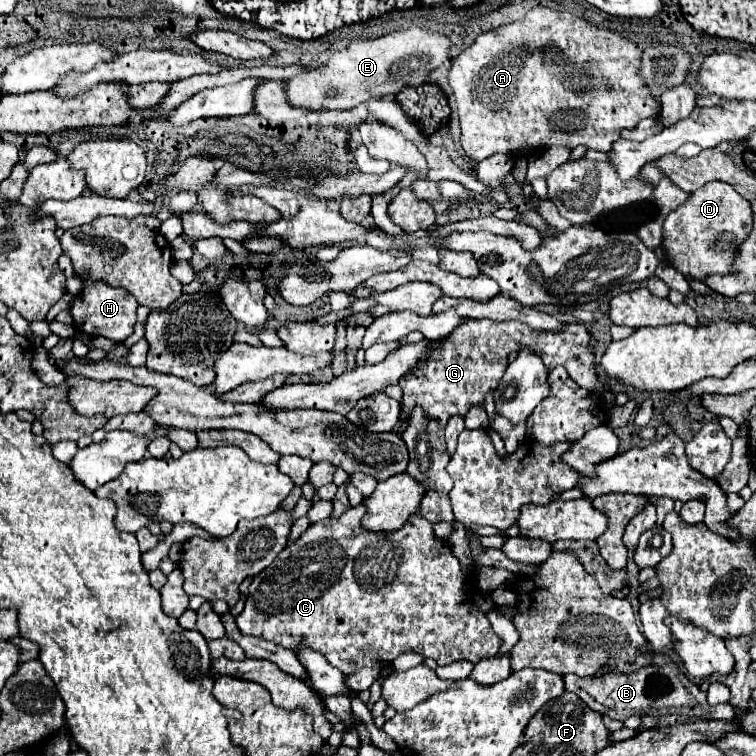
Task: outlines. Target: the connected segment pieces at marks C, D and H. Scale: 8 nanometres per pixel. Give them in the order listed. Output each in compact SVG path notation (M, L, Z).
M360 504L348 508L338 518L330 516L310 524L294 544L286 546L286 550L282 550L266 570L262 570L262 574L254 576L246 606L236 618L240 632L260 636L292 650L304 642L326 656L326 660L344 676L354 674L360 668L382 670L386 660L390 664L402 652L418 652L426 658L434 658L438 666L456 660L478 664L482 658L498 654L502 638L494 634L486 612L474 606L478 590L472 588L470 576L462 572L450 544L434 536L432 524L422 518L420 512L414 512L400 530L372 532L360 524L364 514L366 506Z
M708 182L688 196L688 200L670 212L664 222L662 248L666 250L666 264L674 266L684 276L704 282L706 274L726 274L738 246L752 230L752 208L726 182Z
M84 280L82 284L84 284L84 288L72 300L72 308L70 308L76 330L86 332L88 336L104 336L112 342L124 342L134 332L136 308L138 308L136 298L128 290L112 288L106 282Z

